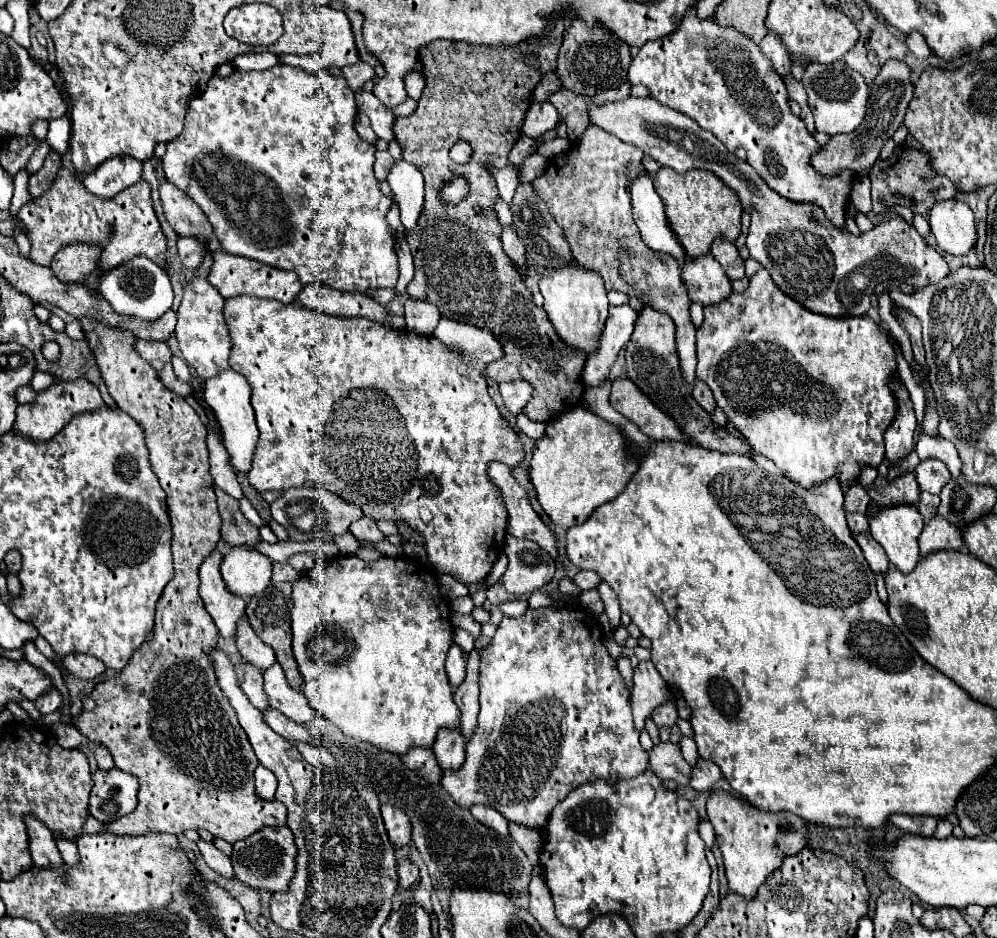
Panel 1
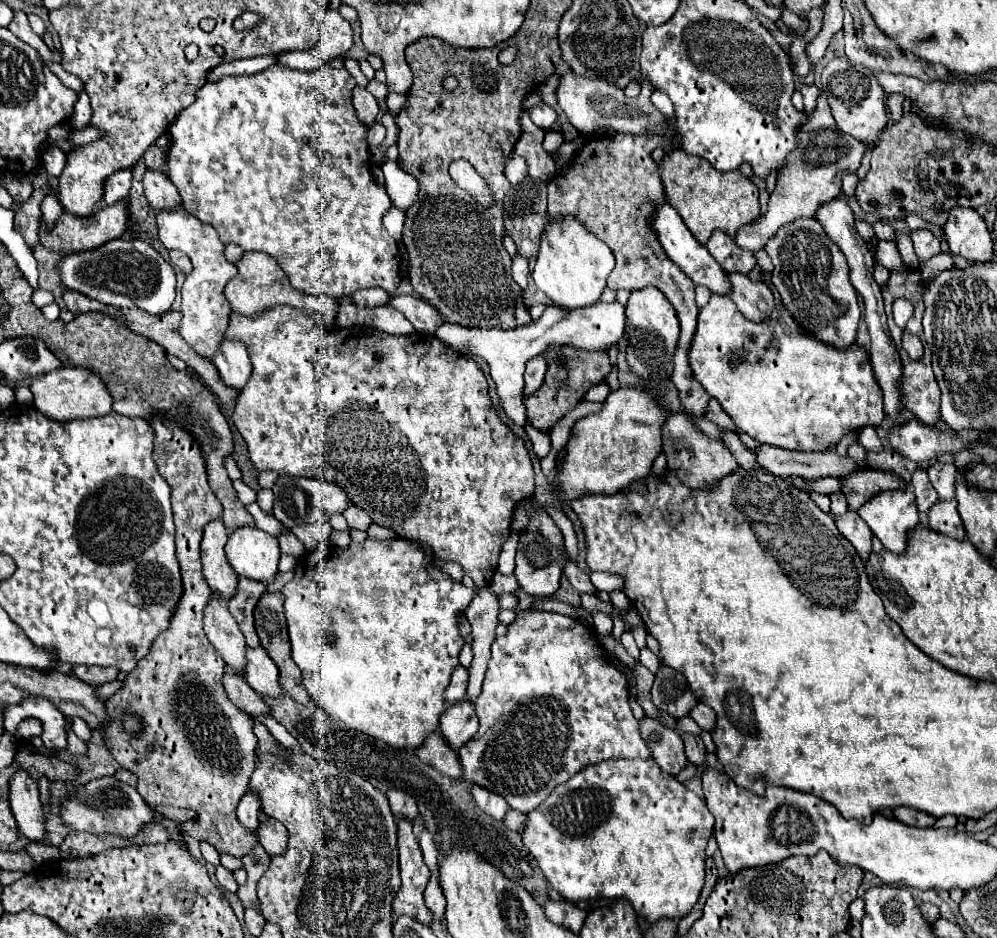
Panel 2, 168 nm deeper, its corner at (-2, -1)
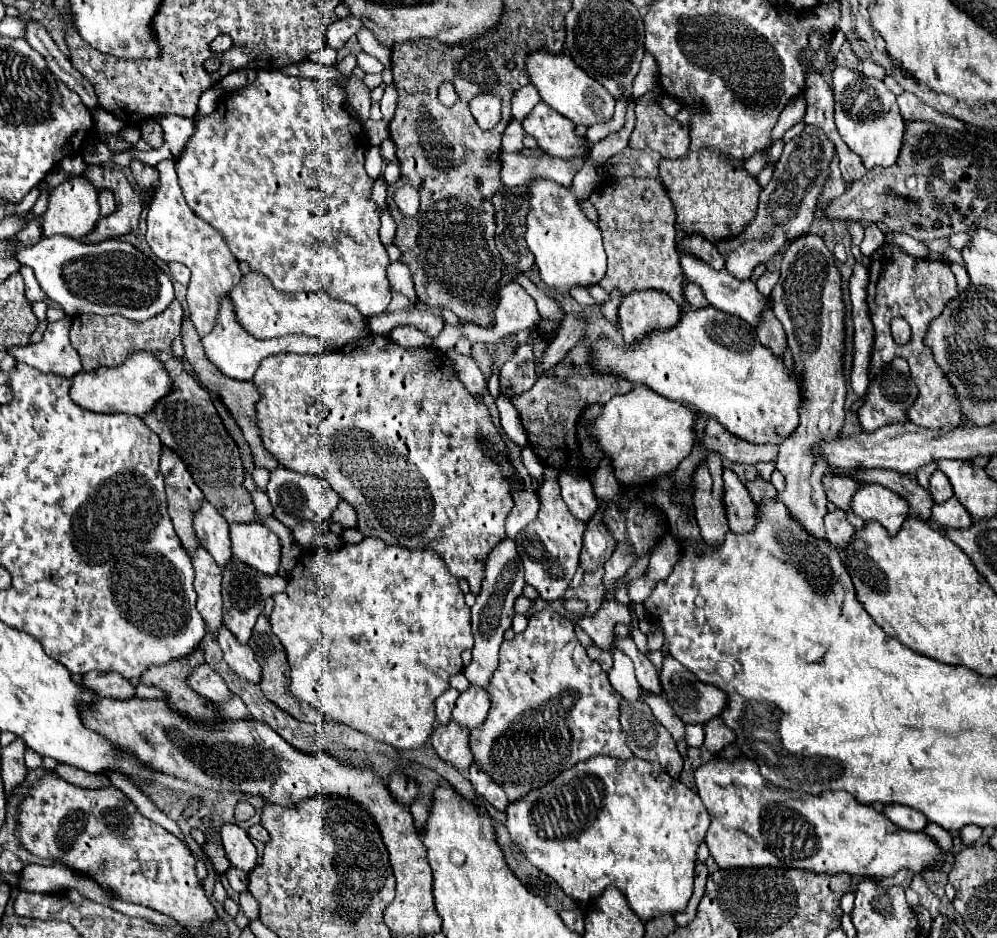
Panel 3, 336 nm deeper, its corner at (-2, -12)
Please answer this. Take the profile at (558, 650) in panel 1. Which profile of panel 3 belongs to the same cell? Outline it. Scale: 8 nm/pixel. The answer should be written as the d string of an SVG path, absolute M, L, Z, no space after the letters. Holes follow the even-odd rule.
M545 608L529 618L525 632L517 634L511 642L503 642L499 648L499 668L487 686L491 696L491 708L487 720L471 732L469 742L475 762L503 786L509 800L515 802L527 792L541 788L561 772L569 770L577 762L589 760L591 756L611 756L619 760L631 758L627 740L619 724L619 702L621 694L611 686L607 672L599 662L591 660L573 632L573 622L559 612Z

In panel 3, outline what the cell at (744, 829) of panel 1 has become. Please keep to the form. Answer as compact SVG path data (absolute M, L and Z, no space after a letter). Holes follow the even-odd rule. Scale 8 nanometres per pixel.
M741 756L735 760L725 760L725 758L711 758L707 764L699 766L695 770L695 784L697 784L697 792L707 808L707 812L711 814L711 826L707 830L705 836L705 844L711 852L711 856L715 858L715 862L719 864L719 868L739 868L739 866L785 866L785 868L803 868L803 870L811 870L815 874L837 874L837 872L847 872L847 874L857 874L857 876L893 876L895 872L899 872L901 868L909 868L915 874L921 874L927 868L937 868L943 862L943 854L941 848L937 846L937 842L927 836L925 832L909 832L909 830L901 830L895 828L895 824L891 824L891 820L887 820L881 812L875 812L871 806L865 804L857 804L857 800L853 796L849 796L849 792L821 792L819 796L815 794L807 794L807 792L795 792L795 790L783 790L775 784L771 784L769 780L765 780L759 772L759 766Z

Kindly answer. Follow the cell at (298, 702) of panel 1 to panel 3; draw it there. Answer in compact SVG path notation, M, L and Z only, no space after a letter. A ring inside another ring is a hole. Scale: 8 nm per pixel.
M223 628L223 632L219 632L217 642L223 650L223 660L229 664L229 668L237 676L241 676L253 684L261 680L261 668L255 662L253 650L247 644L239 644L239 640L235 640L235 636L227 628Z

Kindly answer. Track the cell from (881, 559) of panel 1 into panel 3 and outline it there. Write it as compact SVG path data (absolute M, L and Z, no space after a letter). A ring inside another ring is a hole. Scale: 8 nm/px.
M839 508L833 510L833 512L827 512L827 516L825 516L825 530L827 530L827 540L835 548L847 546L851 536L855 534L855 528L847 522L845 512L839 510Z

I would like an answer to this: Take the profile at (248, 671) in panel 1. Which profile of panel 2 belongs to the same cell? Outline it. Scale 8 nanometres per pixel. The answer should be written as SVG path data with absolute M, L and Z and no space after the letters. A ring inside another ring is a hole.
M215 595L209 599L205 607L205 633L211 645L223 657L223 661L231 665L237 675L245 677L245 671L247 671L245 637L239 631L235 619L231 617L227 605L221 603Z

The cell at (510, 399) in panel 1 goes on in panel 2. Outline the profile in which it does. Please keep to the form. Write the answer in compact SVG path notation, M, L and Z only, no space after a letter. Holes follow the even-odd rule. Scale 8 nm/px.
M533 357L527 367L525 367L525 389L523 389L523 397L529 397L531 393L535 393L541 383L543 383L543 375L547 369L547 361L543 357Z

